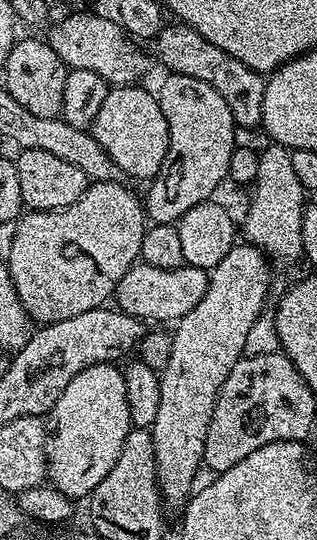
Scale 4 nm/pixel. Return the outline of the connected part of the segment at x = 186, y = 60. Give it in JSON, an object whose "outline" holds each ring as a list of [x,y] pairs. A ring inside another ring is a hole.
{"outline":[[[183,24],[165,25],[159,29],[150,47],[151,53],[165,66],[165,71],[182,76],[194,77],[218,92],[226,102],[237,127],[261,125],[260,104],[264,95],[265,79],[255,70],[251,70],[242,60],[222,52],[210,40],[206,40],[197,30],[191,30]]]}

